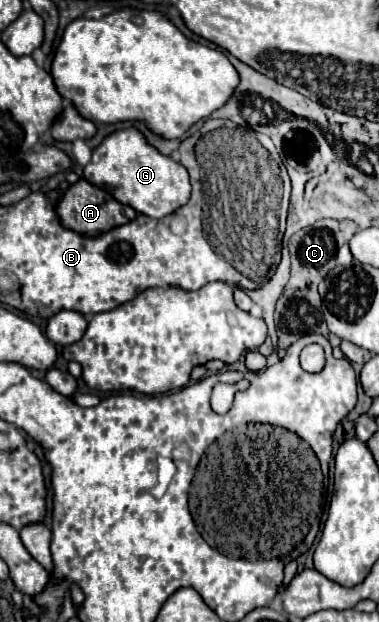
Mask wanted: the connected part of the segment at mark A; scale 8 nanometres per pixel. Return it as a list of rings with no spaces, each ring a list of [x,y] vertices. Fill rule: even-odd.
[[[78,180],[76,184],[72,184],[64,194],[62,198],[58,200],[56,204],[56,212],[58,212],[58,218],[62,222],[64,228],[68,230],[74,230],[78,234],[84,234],[84,236],[98,236],[98,234],[104,234],[116,226],[122,226],[122,224],[128,224],[136,218],[136,210],[132,210],[130,206],[124,206],[120,202],[114,200],[112,194],[108,194],[106,190],[86,182],[86,180]]]

